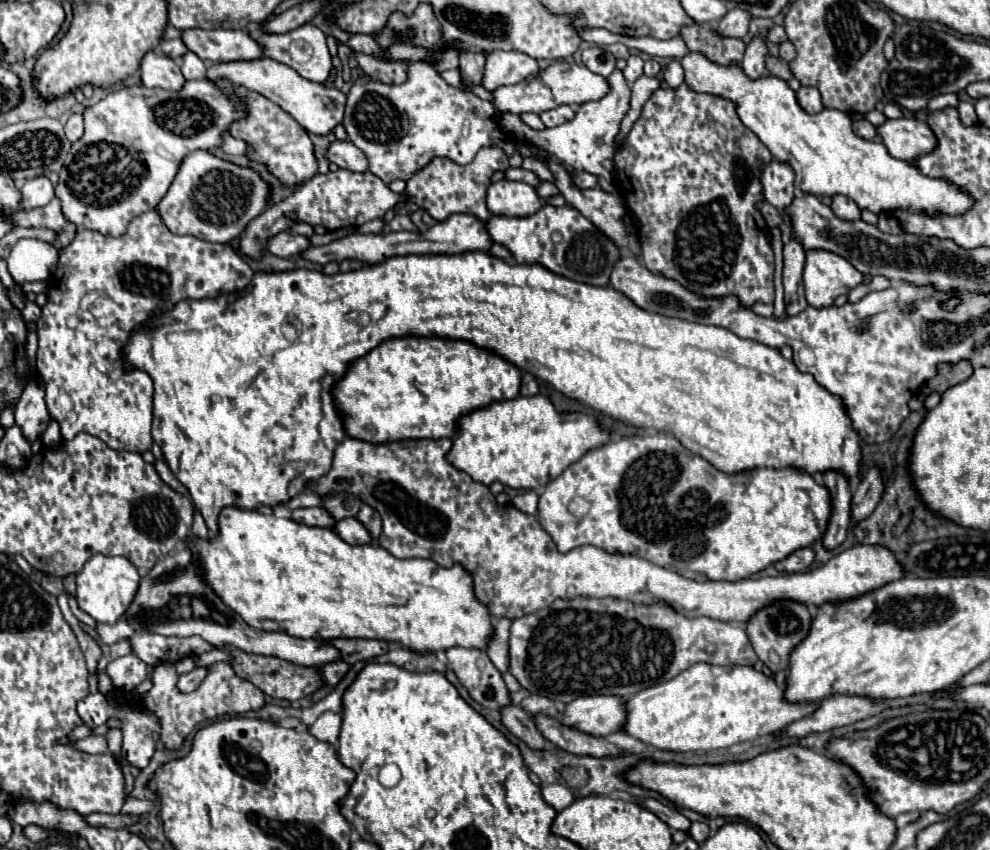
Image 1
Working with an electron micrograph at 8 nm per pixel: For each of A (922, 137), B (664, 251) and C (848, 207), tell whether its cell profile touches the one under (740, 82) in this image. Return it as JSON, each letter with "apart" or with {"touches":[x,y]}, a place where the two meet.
{"A":{"touches":[892,155]},"B":{"touches":[736,114]},"C":{"touches":[849,198]}}

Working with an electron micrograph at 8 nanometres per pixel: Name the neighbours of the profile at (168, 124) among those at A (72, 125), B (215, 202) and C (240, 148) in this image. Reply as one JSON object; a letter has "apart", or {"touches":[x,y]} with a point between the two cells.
{"A":{"touches":[83,129]},"B":{"touches":[177,172]},"C":{"touches":[222,139]}}

